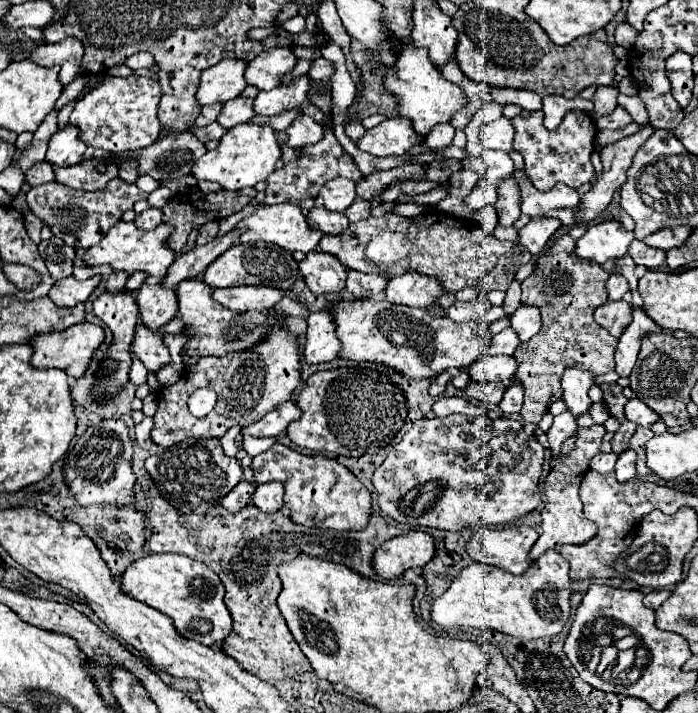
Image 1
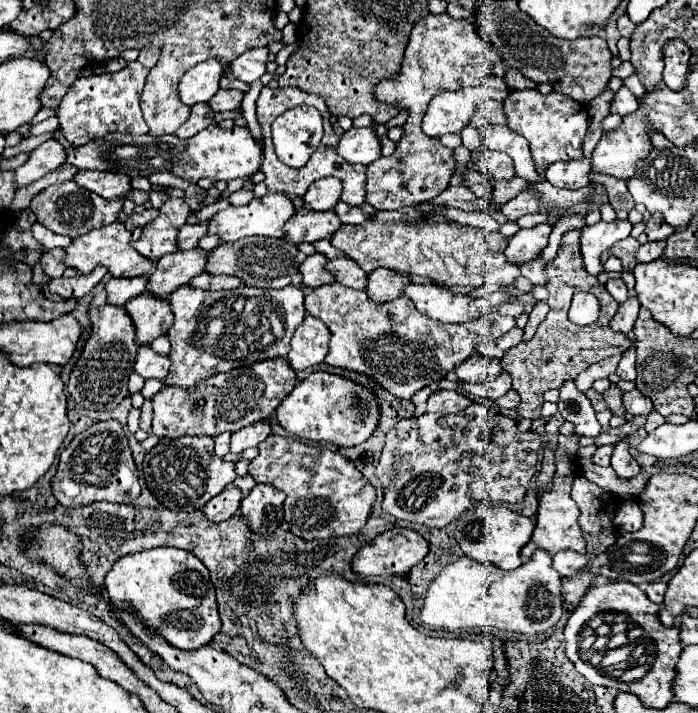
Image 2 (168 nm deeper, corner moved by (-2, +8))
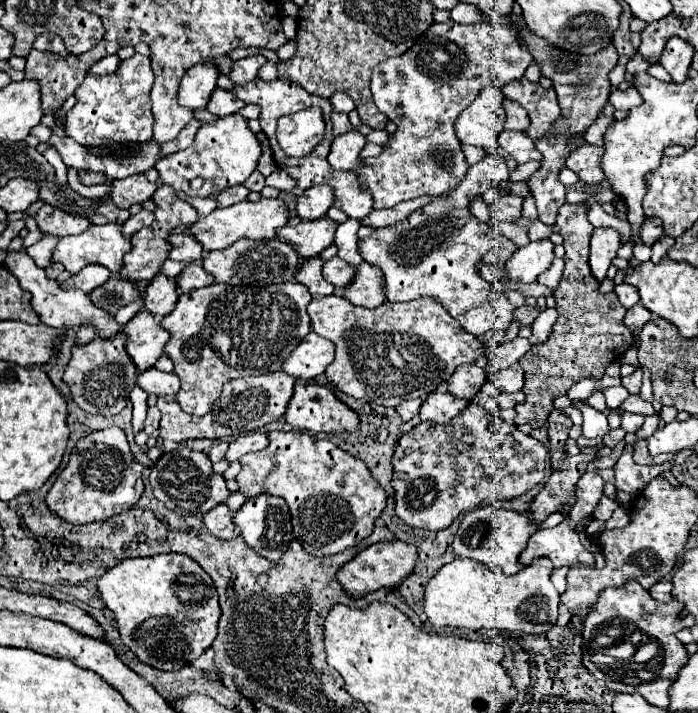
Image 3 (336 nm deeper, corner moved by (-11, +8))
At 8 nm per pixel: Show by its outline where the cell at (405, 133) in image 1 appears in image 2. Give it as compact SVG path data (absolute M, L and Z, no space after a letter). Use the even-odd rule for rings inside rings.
M352 127L340 135L336 153L348 163L370 165L380 157L378 135L374 133L372 127L364 127L364 129Z

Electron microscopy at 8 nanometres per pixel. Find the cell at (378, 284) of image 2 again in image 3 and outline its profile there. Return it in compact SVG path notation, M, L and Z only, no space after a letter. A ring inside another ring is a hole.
M363 261L357 267L355 281L349 287L345 287L343 297L349 299L353 305L361 305L369 309L383 305L387 301L385 291L383 291L383 271Z

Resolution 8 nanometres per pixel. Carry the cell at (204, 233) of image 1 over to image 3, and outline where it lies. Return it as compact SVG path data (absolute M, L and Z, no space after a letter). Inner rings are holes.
M173 233L169 237L169 243L173 245L173 249L169 251L169 259L199 261L203 255L203 247L199 247L199 243L195 243L195 239L191 239L191 235L187 233Z

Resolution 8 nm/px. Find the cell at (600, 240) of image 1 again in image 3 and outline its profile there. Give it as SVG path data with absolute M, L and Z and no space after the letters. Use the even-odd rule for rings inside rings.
M601 227L593 231L591 249L589 249L589 265L591 265L591 273L595 275L595 279L599 281L605 279L607 269L619 247L621 247L619 231L611 227Z

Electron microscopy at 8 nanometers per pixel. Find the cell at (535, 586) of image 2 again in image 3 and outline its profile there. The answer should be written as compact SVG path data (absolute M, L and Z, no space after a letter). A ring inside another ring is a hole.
M539 557L517 575L503 575L485 563L461 559L443 565L425 585L425 613L435 627L459 629L505 629L523 633L547 633L557 625L561 595L551 583L551 559Z

